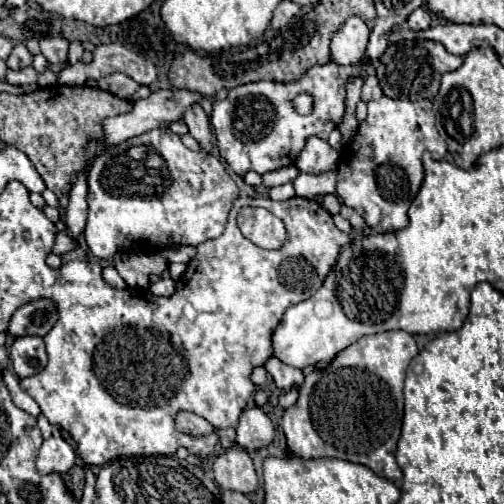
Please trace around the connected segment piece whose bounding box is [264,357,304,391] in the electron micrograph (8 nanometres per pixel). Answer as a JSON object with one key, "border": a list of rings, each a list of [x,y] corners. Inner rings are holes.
{"border":[[[278,357],[268,359],[268,363],[266,363],[264,367],[266,367],[266,371],[274,377],[274,383],[276,383],[278,389],[288,391],[288,389],[292,389],[292,387],[300,387],[302,381],[304,381],[304,375],[302,375],[300,369],[282,363]]]}

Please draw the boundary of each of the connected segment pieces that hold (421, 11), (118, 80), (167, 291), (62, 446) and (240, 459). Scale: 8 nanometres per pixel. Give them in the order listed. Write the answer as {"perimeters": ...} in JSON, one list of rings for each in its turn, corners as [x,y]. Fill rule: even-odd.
{"perimeters":[[[[418,7],[418,9],[408,17],[408,27],[410,27],[412,31],[424,31],[424,29],[430,27],[430,23],[432,23],[430,13],[428,13],[424,7]]],[[[112,73],[112,75],[106,75],[104,79],[98,79],[98,87],[102,91],[108,91],[120,99],[126,99],[130,97],[134,91],[138,91],[138,83],[134,79],[130,79],[128,75],[124,73]]],[[[160,277],[150,285],[150,293],[156,297],[170,297],[174,293],[174,281],[170,277]]],[[[52,435],[40,447],[40,453],[36,457],[36,469],[40,471],[40,475],[66,473],[74,465],[74,459],[74,449],[60,435]]],[[[230,447],[222,455],[218,455],[212,471],[222,489],[232,489],[240,493],[256,491],[258,477],[254,471],[254,463],[242,447]]]]}

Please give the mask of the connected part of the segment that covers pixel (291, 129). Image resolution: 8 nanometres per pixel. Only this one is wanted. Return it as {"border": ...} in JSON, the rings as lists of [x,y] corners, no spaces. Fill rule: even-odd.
{"border":[[[362,57],[358,63],[346,67],[334,61],[328,61],[326,65],[314,65],[298,81],[290,83],[254,81],[230,89],[226,99],[214,101],[214,111],[210,115],[222,159],[236,175],[244,175],[248,171],[262,175],[294,165],[310,137],[320,137],[326,141],[330,131],[342,123],[346,113],[346,83],[350,77],[366,79],[374,73],[376,61]],[[304,91],[314,95],[314,111],[310,115],[296,113],[292,105],[292,99]]]}

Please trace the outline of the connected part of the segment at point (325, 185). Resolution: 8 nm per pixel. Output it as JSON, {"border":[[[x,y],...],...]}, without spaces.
{"border":[[[330,169],[320,175],[304,175],[300,173],[294,181],[294,189],[298,197],[314,199],[316,195],[328,195],[336,191],[336,169]]]}

